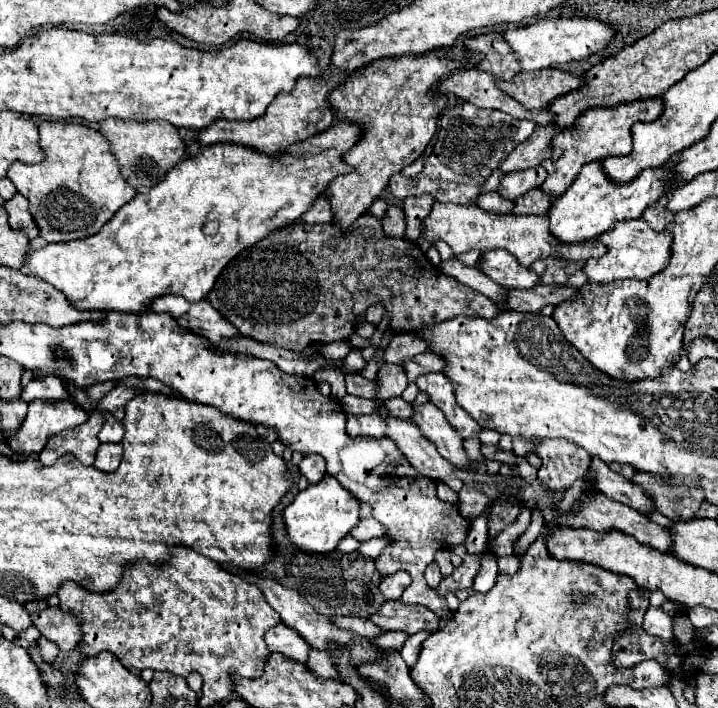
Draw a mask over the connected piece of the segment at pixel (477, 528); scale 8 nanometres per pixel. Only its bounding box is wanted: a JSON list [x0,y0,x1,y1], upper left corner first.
[466,507,490,555]

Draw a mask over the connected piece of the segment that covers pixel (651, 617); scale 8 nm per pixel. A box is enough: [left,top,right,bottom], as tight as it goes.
[644,607,674,641]

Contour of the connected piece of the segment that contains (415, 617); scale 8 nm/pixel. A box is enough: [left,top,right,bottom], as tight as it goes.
[368,601,440,635]

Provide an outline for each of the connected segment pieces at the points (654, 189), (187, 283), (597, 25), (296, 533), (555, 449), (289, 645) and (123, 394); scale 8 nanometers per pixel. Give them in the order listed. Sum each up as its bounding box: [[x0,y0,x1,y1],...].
[[548,161,670,245],[24,121,360,313],[504,17,614,71],[282,477,358,553],[532,439,590,497],[264,623,312,663],[98,387,136,419]]

